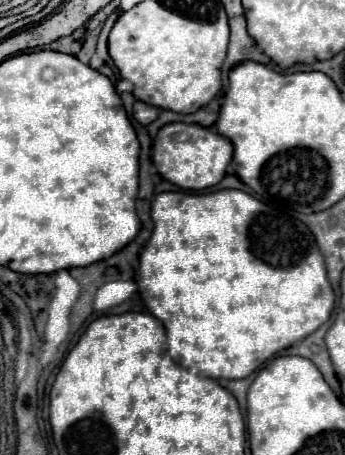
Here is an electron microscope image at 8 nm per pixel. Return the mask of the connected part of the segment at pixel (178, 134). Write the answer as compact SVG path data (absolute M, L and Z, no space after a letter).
M183 122L165 124L153 142L153 164L157 172L165 180L177 184L183 190L199 192L219 184L225 176L225 168L231 162L231 156L233 156L231 140L199 124L183 124Z

